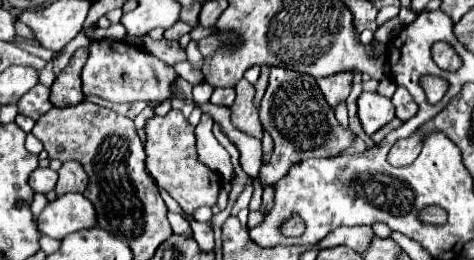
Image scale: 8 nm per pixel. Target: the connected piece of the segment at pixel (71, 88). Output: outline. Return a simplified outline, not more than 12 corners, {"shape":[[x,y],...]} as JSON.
{"shape":[[79,49],[67,71],[51,87],[51,105],[83,101],[81,69],[87,49]]}

